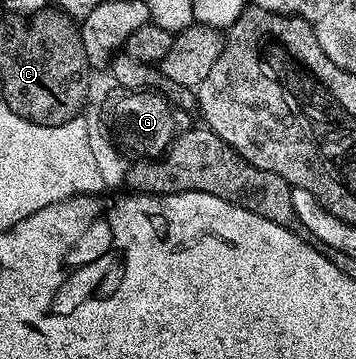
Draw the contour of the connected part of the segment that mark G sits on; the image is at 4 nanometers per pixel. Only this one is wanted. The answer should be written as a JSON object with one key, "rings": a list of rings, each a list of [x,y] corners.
{"rings":[[[118,90],[115,93],[110,100],[108,120],[112,125],[113,139],[118,147],[131,157],[157,158],[169,148],[171,142],[181,132],[187,132],[192,127],[191,113],[187,109],[176,107],[164,94],[154,90],[145,92]]]}

